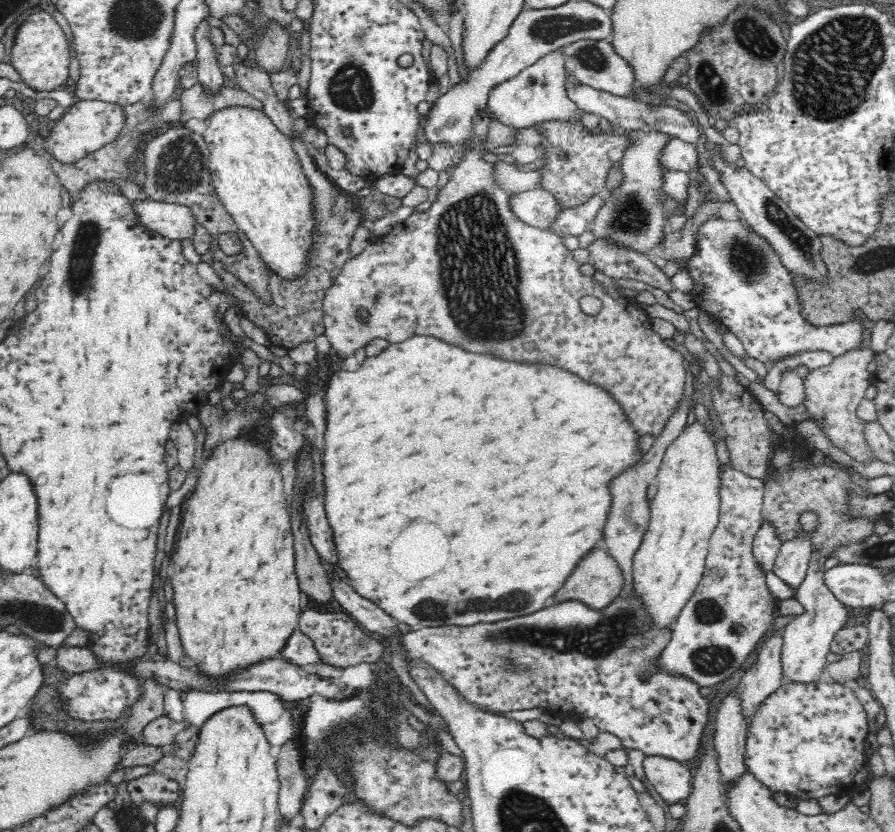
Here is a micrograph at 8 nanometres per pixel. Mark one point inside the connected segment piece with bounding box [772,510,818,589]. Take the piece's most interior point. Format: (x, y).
(793, 560)

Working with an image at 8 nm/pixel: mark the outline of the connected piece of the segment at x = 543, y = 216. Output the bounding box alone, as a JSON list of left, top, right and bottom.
[512,186,564,229]

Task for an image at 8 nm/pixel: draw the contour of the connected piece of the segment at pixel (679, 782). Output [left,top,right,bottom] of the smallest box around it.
[643,755,692,805]

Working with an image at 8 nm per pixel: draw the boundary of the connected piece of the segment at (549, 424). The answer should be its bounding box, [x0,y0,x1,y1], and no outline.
[324,336,644,629]

